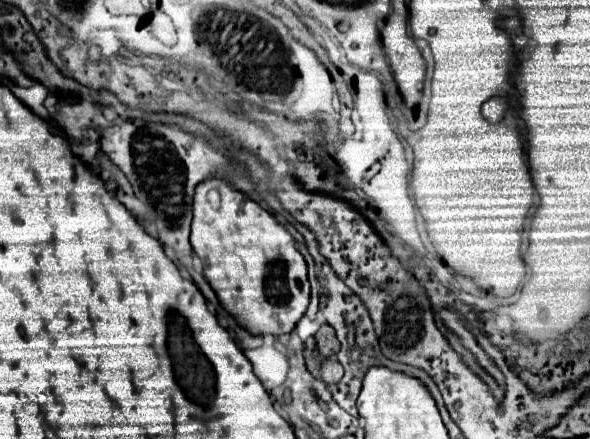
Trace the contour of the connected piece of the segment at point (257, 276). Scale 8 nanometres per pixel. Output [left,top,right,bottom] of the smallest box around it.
[191,174,311,336]

